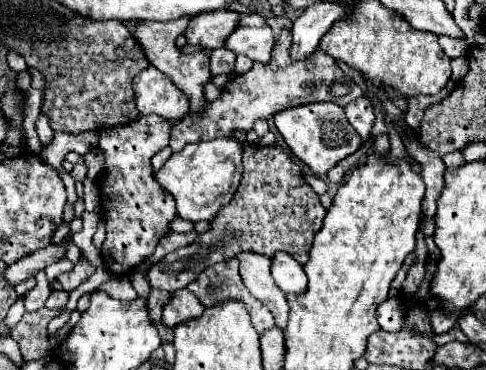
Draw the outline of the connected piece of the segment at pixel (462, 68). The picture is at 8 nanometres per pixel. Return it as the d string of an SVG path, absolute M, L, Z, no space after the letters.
M466 57L453 59L451 60L450 65L452 69L451 79L454 81L462 79L462 77L464 77L469 70L468 60Z

